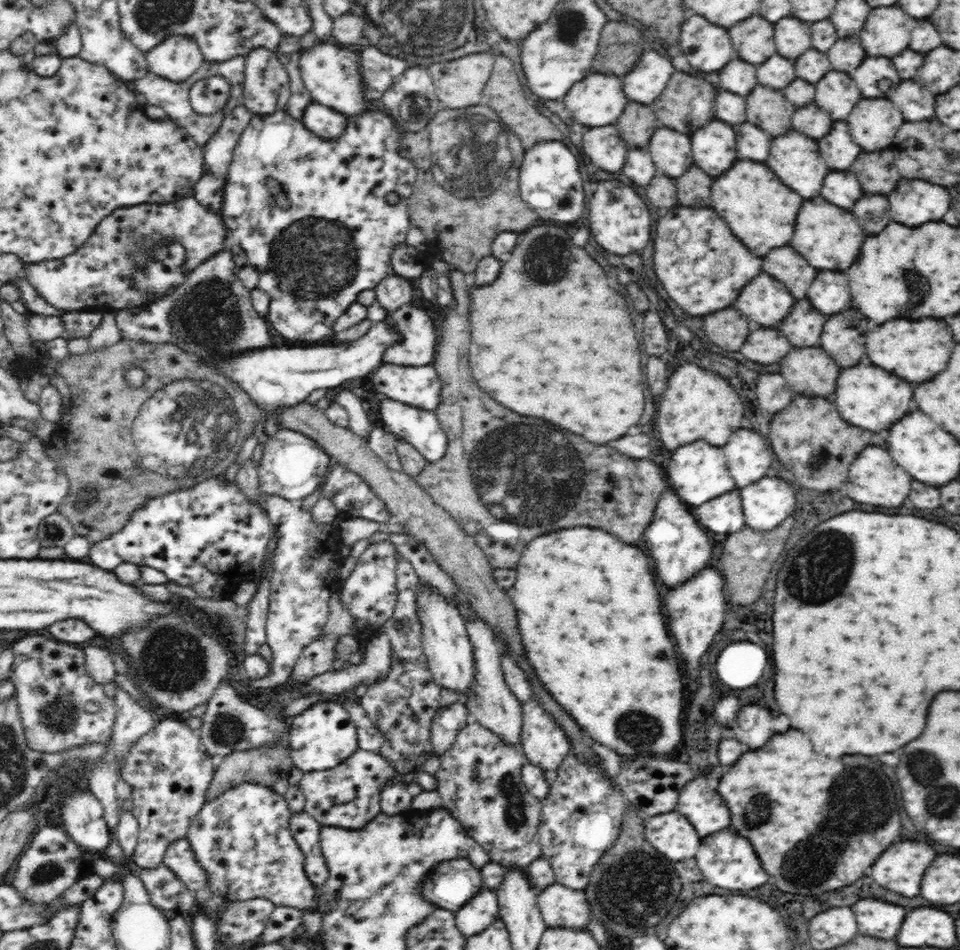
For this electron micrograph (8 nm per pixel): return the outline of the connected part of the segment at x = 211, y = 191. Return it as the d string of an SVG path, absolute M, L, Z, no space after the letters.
M240 104L240 106L226 114L220 129L203 146L203 174L194 186L194 195L200 204L214 210L216 213L220 213L220 215L225 175L228 174L228 166L232 162L233 150L238 140L240 140L242 132L248 127L252 116L250 111L243 104Z

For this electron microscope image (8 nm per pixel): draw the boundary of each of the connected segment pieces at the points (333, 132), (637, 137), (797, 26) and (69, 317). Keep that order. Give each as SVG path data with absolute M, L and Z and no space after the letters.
M313 101L304 108L304 111L302 115L304 127L314 131L320 137L332 139L344 131L347 119L329 106Z
M630 102L624 114L618 118L616 128L620 130L620 134L624 134L624 140L628 142L628 146L646 148L656 130L656 116L650 106Z
M782 18L774 24L774 42L778 54L784 58L798 58L802 56L810 44L810 26L796 18Z
M100 308L70 310L60 315L65 324L64 339L90 338L91 333L100 326L102 311Z

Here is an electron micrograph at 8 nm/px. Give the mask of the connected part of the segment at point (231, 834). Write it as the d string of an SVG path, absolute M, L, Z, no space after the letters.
M242 782L205 802L191 820L186 839L199 865L210 873L210 889L222 891L234 901L257 896L270 898L275 906L291 906L298 910L314 910L317 906L314 884L304 873L304 853L291 832L292 813L283 795L262 783Z

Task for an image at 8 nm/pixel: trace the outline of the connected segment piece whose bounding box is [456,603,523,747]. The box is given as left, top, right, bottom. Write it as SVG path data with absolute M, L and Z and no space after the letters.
M467 603L466 605L459 605L456 608L461 611L461 615L465 620L468 636L473 646L474 658L476 658L477 662L477 670L479 670L476 678L478 686L468 696L468 701L465 703L470 714L470 719L494 732L504 743L520 747L523 712L521 701L508 688L505 681L500 662L500 654L502 654L503 648L496 642L495 634L491 627L488 627L487 623L478 618L474 610L468 609L468 606L470 605Z

